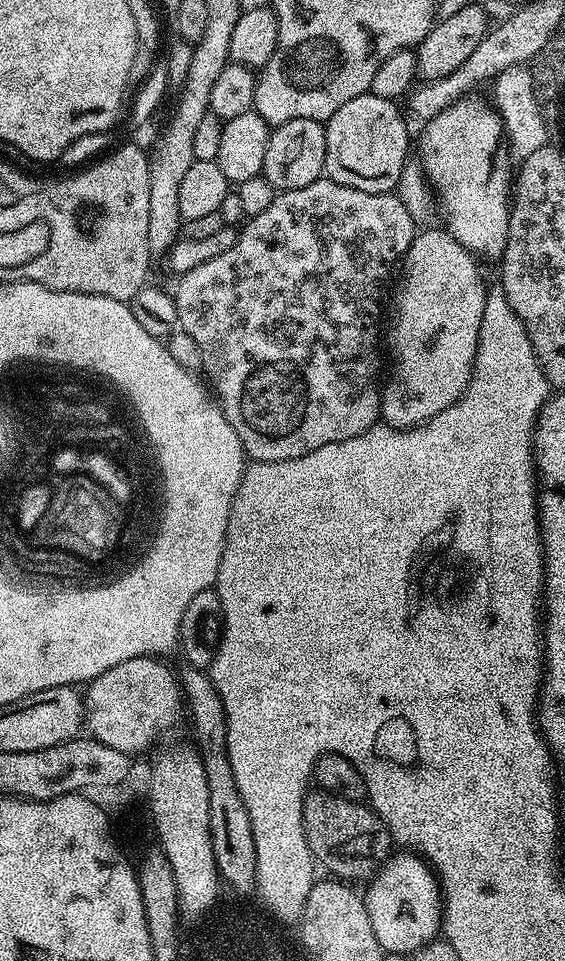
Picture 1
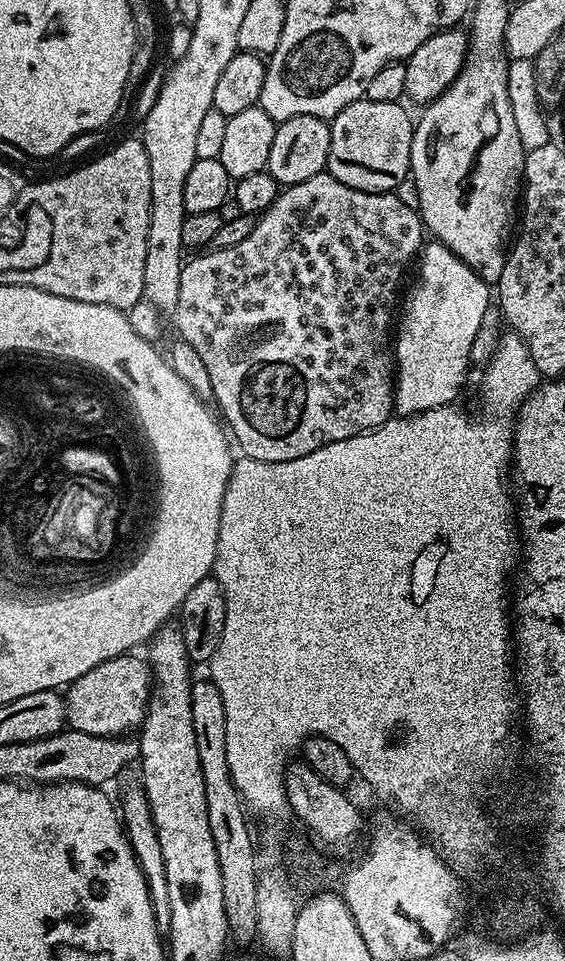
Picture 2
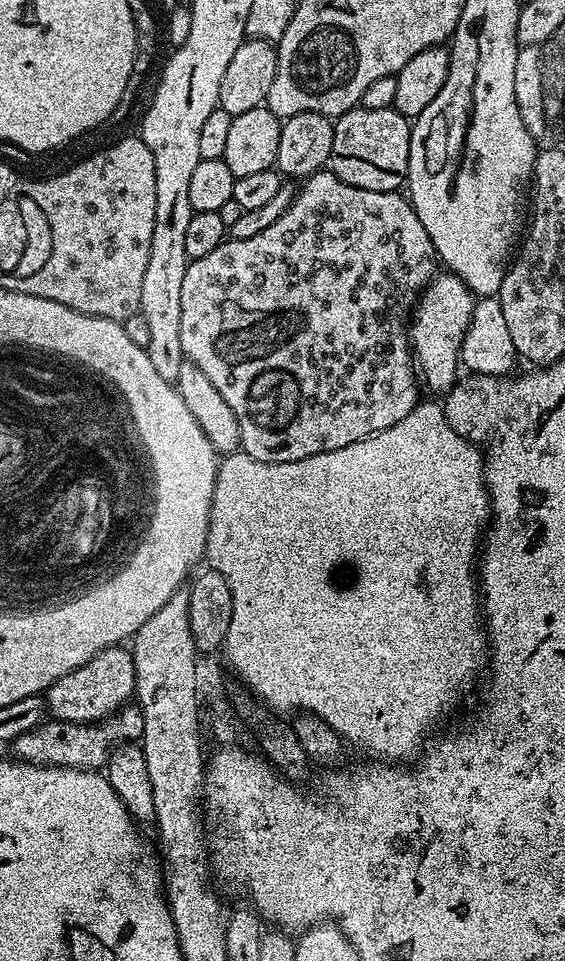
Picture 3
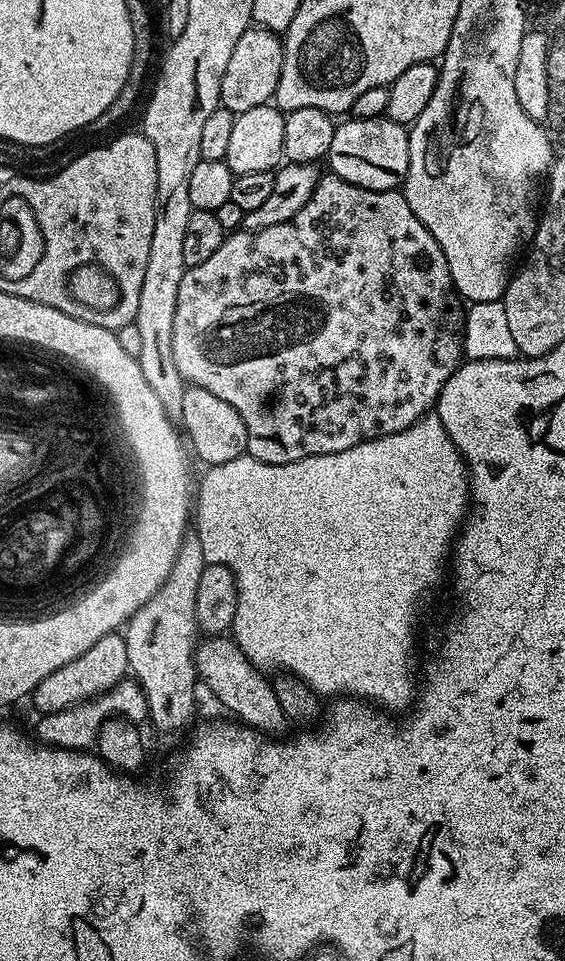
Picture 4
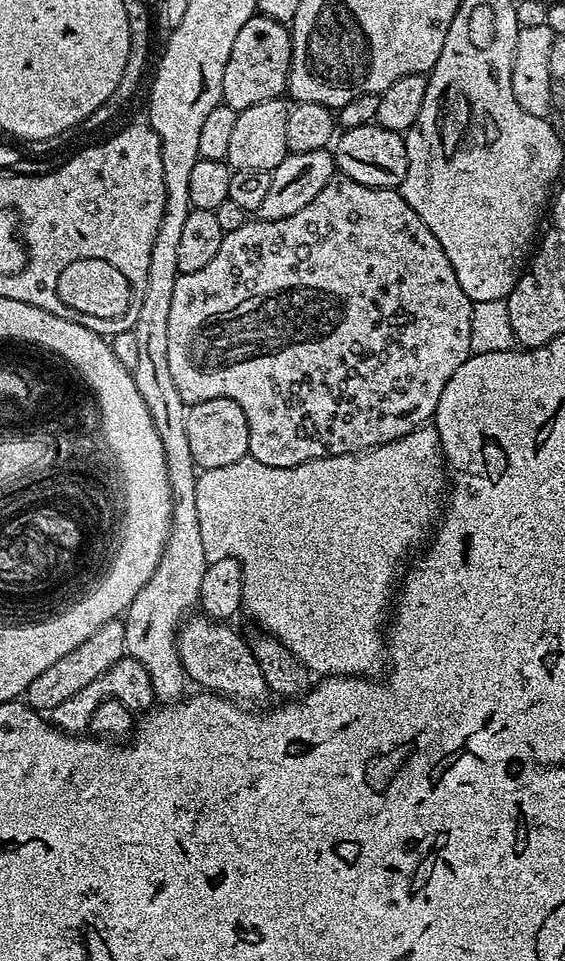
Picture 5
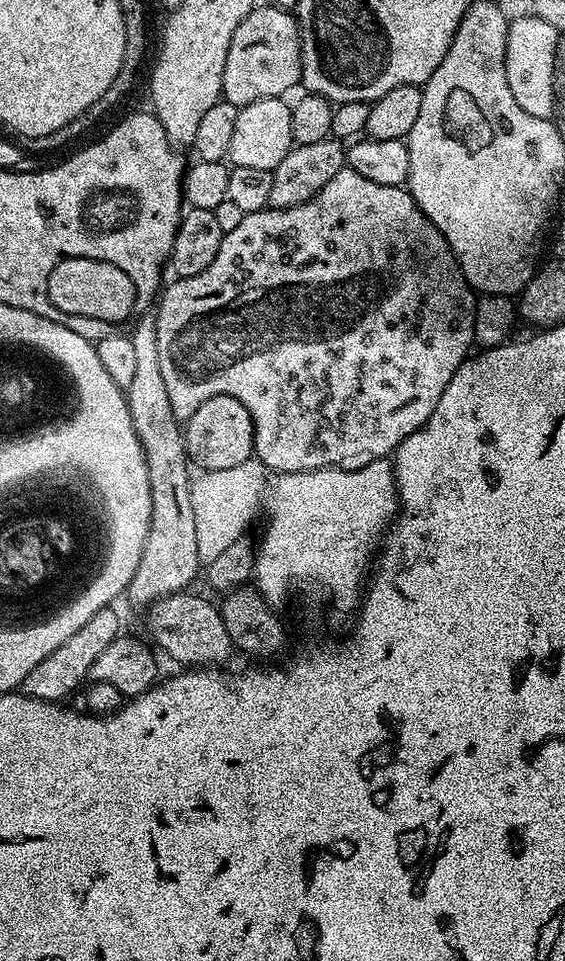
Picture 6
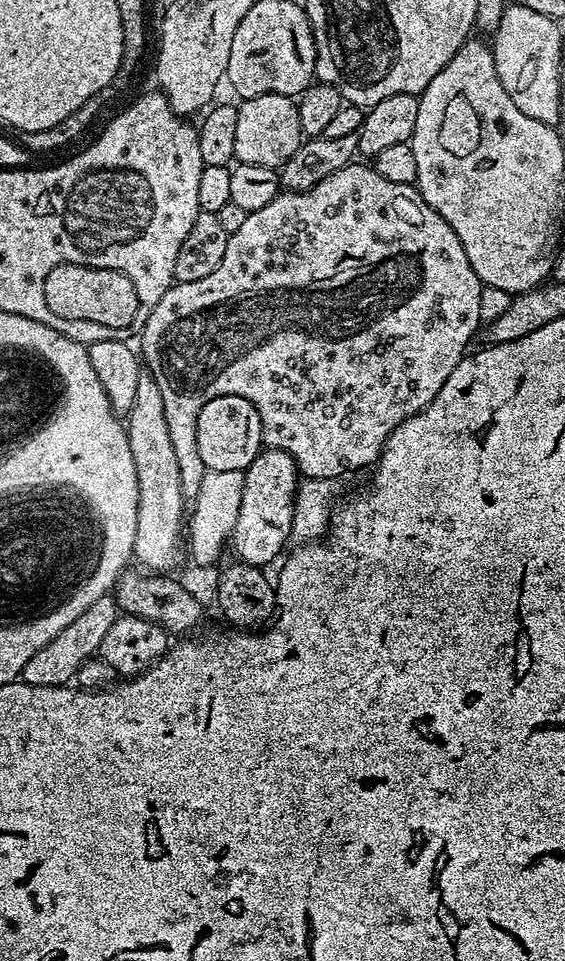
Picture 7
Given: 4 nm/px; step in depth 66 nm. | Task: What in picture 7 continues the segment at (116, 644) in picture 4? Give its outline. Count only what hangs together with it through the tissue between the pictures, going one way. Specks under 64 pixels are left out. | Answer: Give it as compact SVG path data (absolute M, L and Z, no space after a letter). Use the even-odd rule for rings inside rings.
M109 594L98 598L96 602L84 614L78 614L66 630L62 630L26 666L22 666L20 671L20 680L26 684L34 686L58 686L59 684L67 685L75 681L76 671L87 662L93 659L99 653L102 646L102 638L106 638L106 633L110 631L110 626L114 626L118 615L115 595Z

